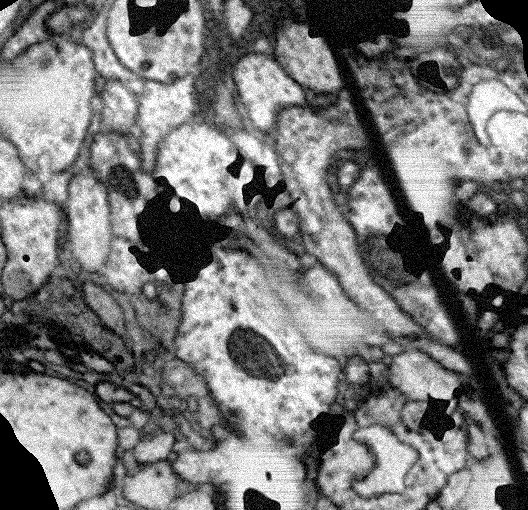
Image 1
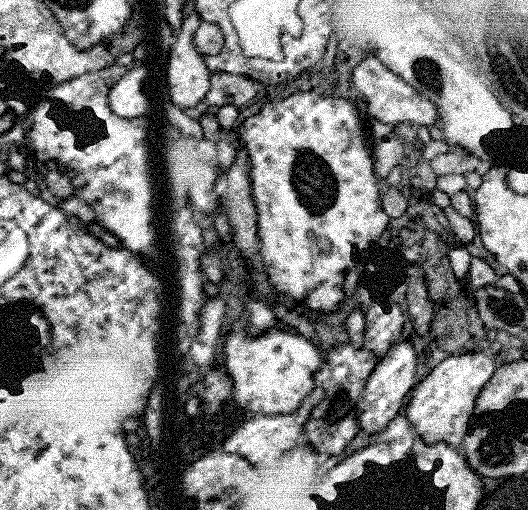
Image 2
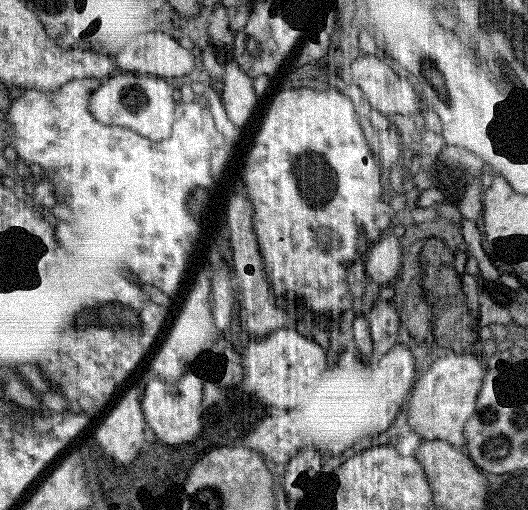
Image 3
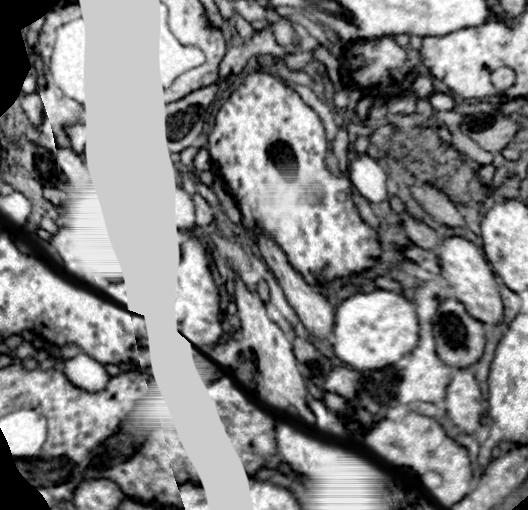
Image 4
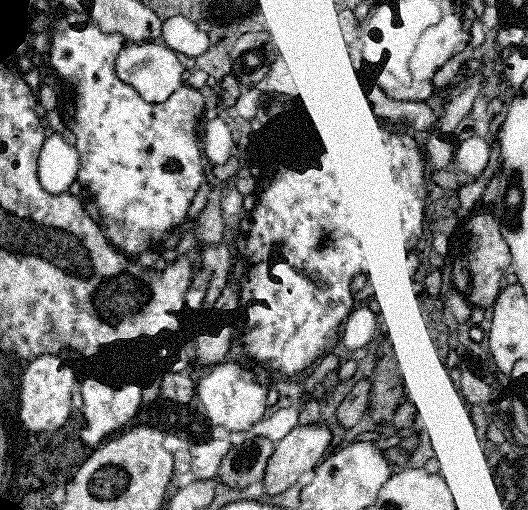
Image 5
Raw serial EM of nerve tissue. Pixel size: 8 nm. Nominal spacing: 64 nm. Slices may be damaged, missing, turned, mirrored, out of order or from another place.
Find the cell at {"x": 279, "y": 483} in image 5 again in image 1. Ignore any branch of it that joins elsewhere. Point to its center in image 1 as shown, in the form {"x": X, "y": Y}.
{"x": 89, "y": 233}

